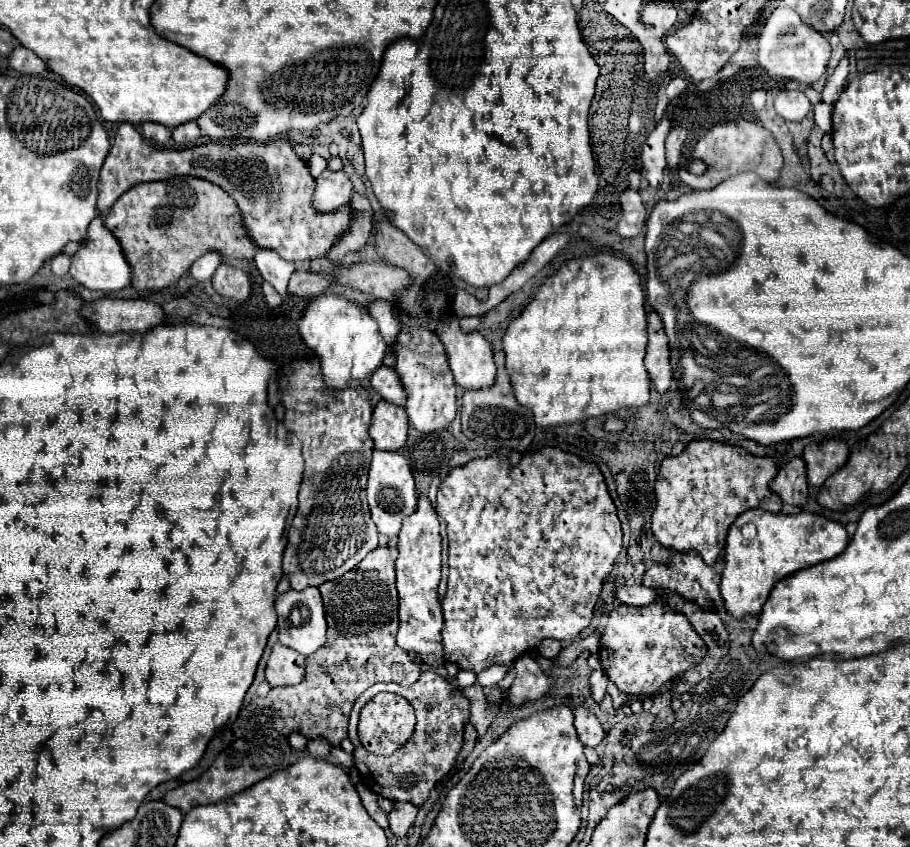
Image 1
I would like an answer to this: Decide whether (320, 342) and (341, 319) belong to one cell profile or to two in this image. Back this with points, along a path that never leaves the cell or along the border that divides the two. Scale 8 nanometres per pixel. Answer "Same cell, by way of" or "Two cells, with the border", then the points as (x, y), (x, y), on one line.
Same cell, by way of (333, 334)

